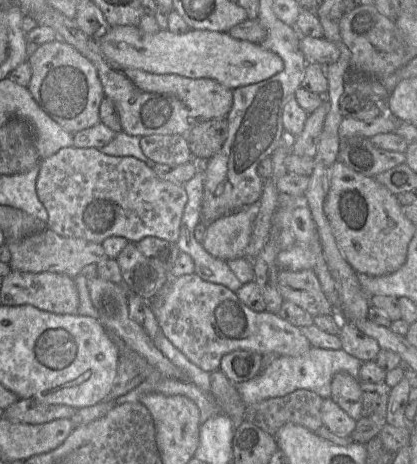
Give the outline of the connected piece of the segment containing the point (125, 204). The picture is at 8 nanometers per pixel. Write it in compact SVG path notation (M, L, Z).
M65 147L39 162L36 181L38 199L48 213L47 227L60 236L102 243L109 237L124 237L138 243L145 237L157 237L177 243L181 220L188 201L183 185L161 180L152 168L131 156L111 156L100 149Z

